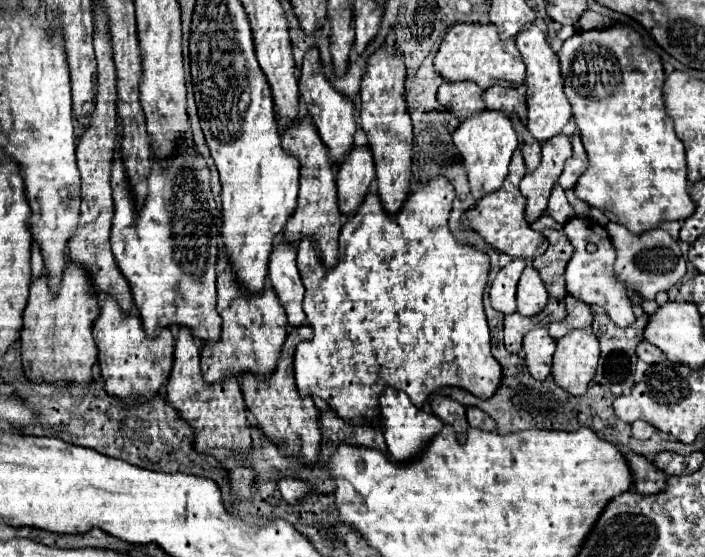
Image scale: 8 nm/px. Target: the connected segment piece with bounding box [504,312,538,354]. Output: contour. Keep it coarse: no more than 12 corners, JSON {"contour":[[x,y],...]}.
{"contour":[[518,312],[504,318],[506,350],[518,354],[522,338],[538,324]]}

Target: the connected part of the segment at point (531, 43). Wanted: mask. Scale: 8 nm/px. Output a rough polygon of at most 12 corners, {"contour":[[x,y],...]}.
{"contour":[[534,24],[516,36],[528,130],[538,142],[570,120],[556,52]]}

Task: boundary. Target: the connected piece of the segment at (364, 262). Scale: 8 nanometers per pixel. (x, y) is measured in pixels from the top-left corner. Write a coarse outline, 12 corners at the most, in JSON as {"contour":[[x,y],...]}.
{"contour":[[442,176],[370,192],[324,268],[298,244],[314,338],[302,398],[378,422],[502,382],[490,262],[448,230]]}

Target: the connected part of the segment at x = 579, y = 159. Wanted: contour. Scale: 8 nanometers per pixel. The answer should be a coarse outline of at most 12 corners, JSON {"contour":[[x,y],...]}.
{"contour":[[578,134],[572,138],[574,154],[558,178],[564,190],[574,188],[588,166]]}

